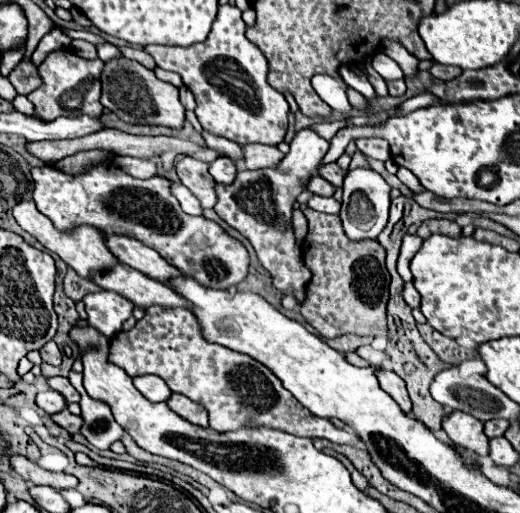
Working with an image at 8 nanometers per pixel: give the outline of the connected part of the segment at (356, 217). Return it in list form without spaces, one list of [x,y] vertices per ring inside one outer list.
[[[368,168],[350,170],[344,178],[344,198],[340,220],[344,234],[350,240],[376,240],[378,234],[384,230],[388,222],[388,208],[390,208],[390,186],[382,180],[382,176]]]

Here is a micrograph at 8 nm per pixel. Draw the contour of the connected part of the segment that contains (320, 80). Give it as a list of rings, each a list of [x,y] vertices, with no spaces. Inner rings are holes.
[[[316,74],[312,78],[312,86],[318,92],[318,96],[334,110],[340,110],[342,114],[348,114],[352,110],[346,90],[348,86],[344,84],[342,78],[338,76],[328,76],[328,74]]]

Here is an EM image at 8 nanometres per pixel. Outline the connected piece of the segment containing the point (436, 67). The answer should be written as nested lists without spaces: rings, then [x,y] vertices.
[[[437,62],[434,63],[433,67],[429,69],[431,75],[440,80],[440,81],[449,81],[452,78],[456,78],[456,76],[460,76],[459,68],[454,66],[444,66]]]

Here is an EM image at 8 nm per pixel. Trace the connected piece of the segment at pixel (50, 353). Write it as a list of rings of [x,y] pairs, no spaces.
[[[50,340],[50,342],[40,350],[40,356],[42,356],[44,362],[48,362],[48,364],[52,364],[52,366],[60,366],[60,362],[62,362],[62,352],[60,352],[60,348],[56,346],[54,340]]]

